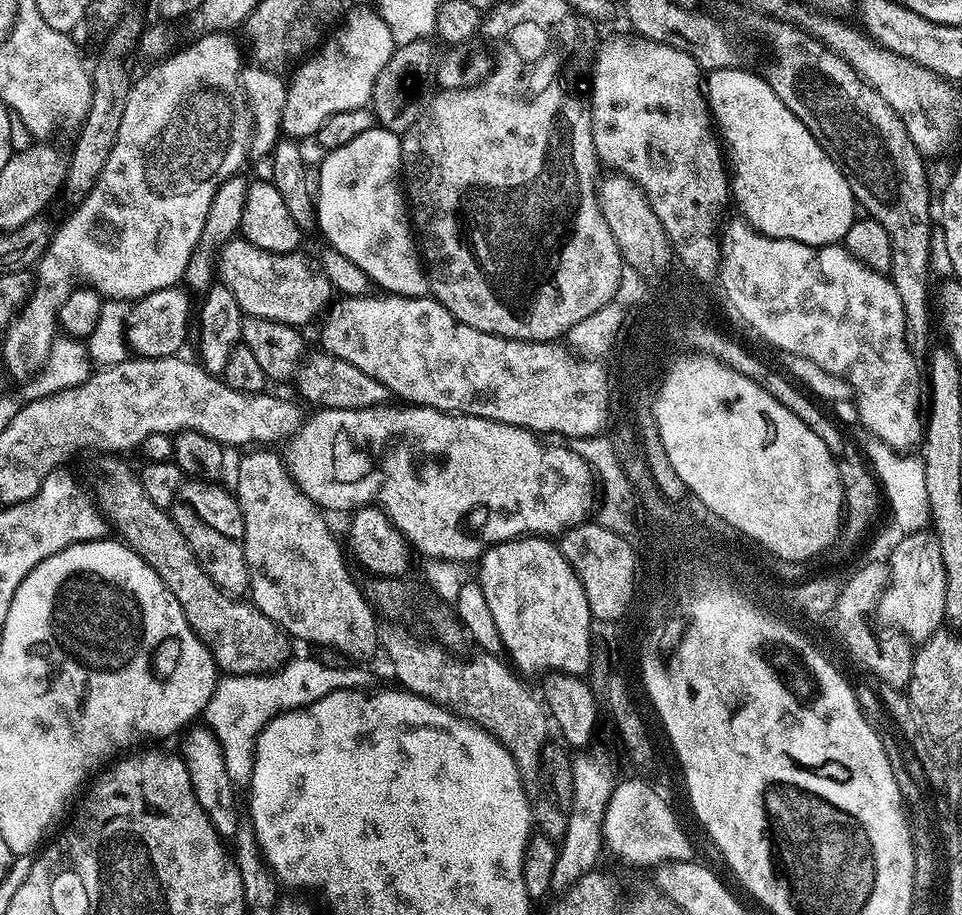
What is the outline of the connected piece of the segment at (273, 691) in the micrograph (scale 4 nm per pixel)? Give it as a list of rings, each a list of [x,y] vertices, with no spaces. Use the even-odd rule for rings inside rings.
[[[292,658],[273,673],[258,676],[223,675],[204,711],[204,718],[223,748],[226,770],[232,783],[247,787],[253,776],[256,738],[274,717],[283,712],[308,707],[326,694],[344,689],[367,691],[377,684],[373,674],[364,668],[326,666],[312,658]]]

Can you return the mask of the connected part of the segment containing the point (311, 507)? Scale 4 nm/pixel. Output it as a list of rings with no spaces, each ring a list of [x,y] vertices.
[[[254,450],[256,452],[244,457],[238,464],[238,478],[234,494],[239,502],[244,518],[244,557],[246,558],[248,568],[248,581],[251,603],[255,605],[260,612],[270,618],[278,625],[291,639],[296,638],[326,646],[328,648],[337,648],[344,656],[372,656],[376,652],[378,644],[378,630],[376,628],[376,615],[373,605],[368,602],[363,589],[354,582],[350,576],[340,546],[334,538],[319,505],[313,503],[311,499],[292,481],[291,473],[288,471],[283,459],[280,459],[272,453],[272,450]]]

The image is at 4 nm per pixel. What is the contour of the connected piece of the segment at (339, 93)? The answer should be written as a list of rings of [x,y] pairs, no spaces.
[[[371,6],[349,7],[339,27],[295,69],[297,72],[292,80],[290,76],[287,81],[288,93],[286,106],[282,106],[281,133],[288,138],[315,137],[330,114],[365,107],[372,99],[378,73],[386,62],[390,62],[393,51],[390,26],[386,26],[376,9]]]

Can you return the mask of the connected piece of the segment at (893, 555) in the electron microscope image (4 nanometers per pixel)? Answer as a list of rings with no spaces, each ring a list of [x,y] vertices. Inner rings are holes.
[[[929,531],[911,532],[899,538],[886,558],[888,581],[880,594],[876,618],[885,627],[921,644],[939,631],[945,621],[945,567],[936,537]]]

